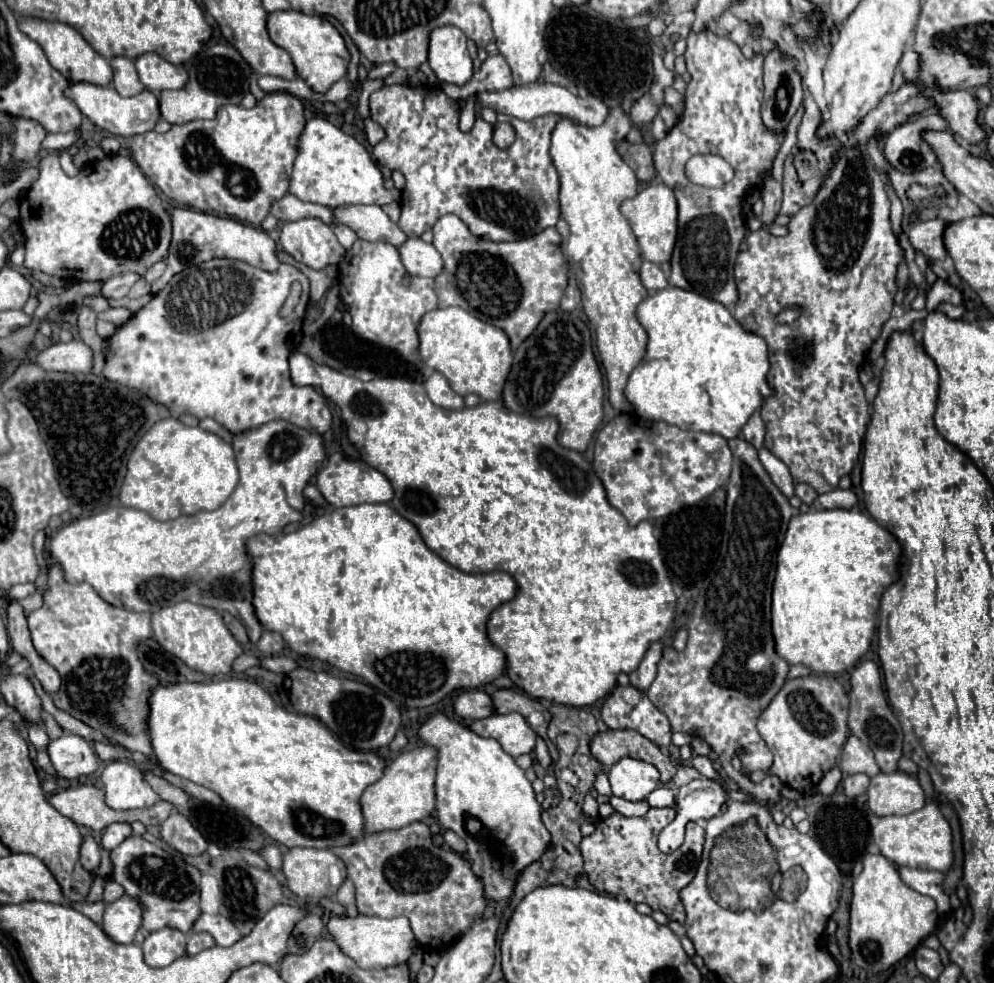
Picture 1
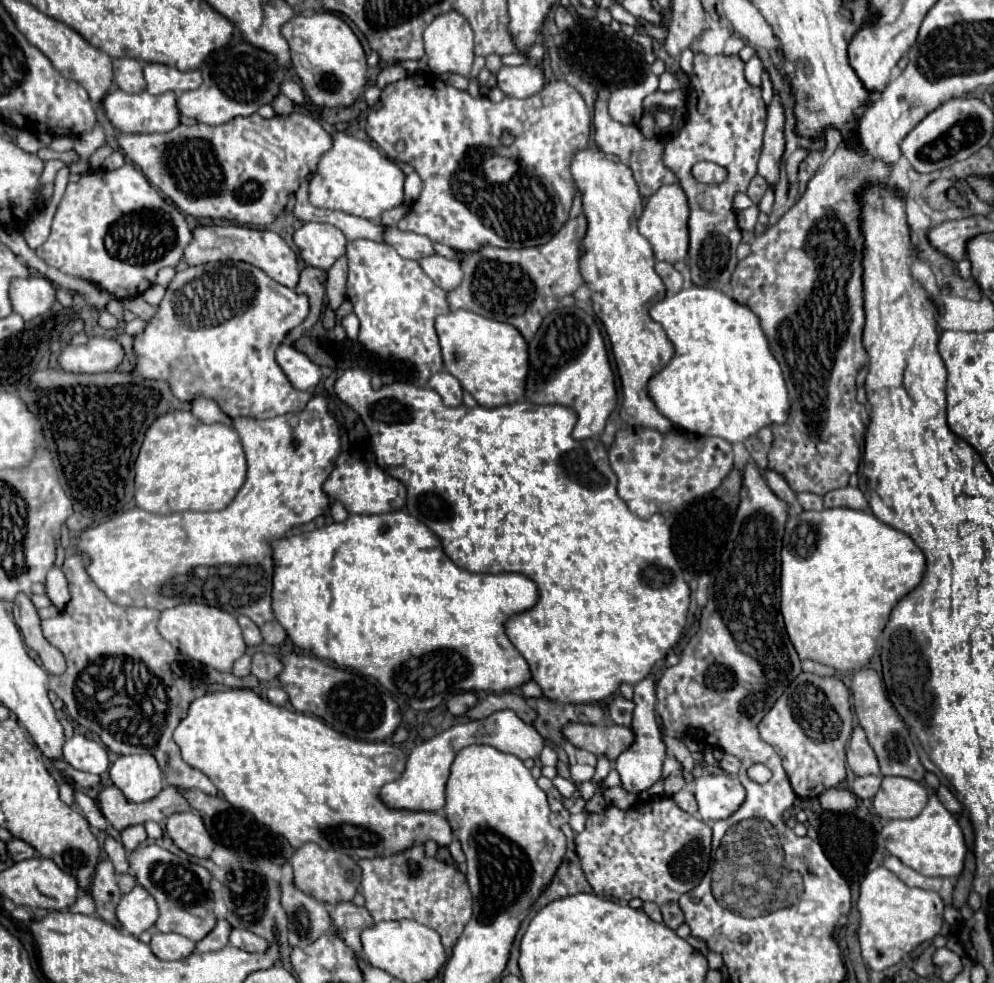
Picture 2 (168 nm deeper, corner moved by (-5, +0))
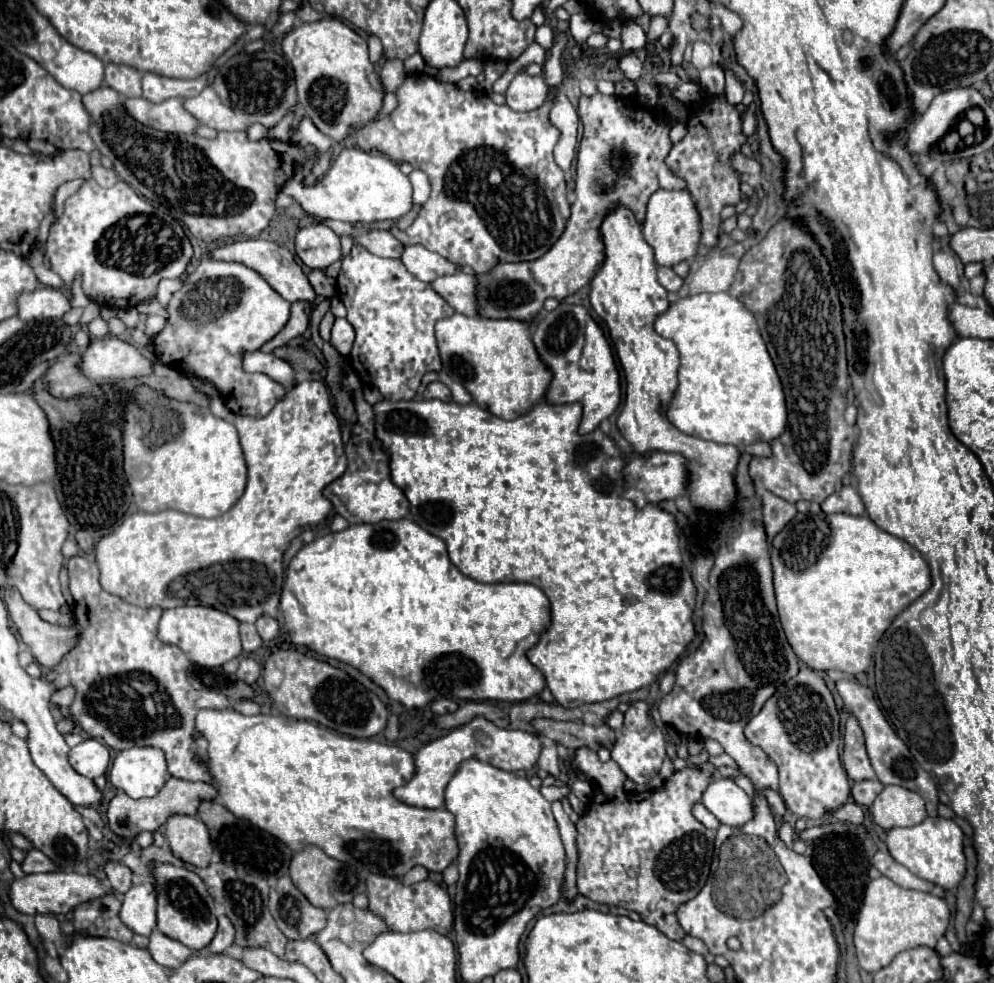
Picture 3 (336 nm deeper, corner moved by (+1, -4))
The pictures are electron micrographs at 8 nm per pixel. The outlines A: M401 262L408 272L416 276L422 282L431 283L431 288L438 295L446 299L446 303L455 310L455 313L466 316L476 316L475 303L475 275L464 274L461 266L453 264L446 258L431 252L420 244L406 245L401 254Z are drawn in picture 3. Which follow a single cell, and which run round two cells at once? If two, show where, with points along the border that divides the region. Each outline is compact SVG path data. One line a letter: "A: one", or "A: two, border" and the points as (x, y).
A: two, border (461, 271), (438, 275), (430, 282)

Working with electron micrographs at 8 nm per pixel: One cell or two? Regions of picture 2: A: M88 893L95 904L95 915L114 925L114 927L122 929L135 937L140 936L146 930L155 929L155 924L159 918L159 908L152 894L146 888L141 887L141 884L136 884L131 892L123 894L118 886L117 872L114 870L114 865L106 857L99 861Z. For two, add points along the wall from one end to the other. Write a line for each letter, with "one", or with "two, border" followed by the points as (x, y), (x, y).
A: two, border (123, 894), (115, 908), (115, 915), (121, 928)

